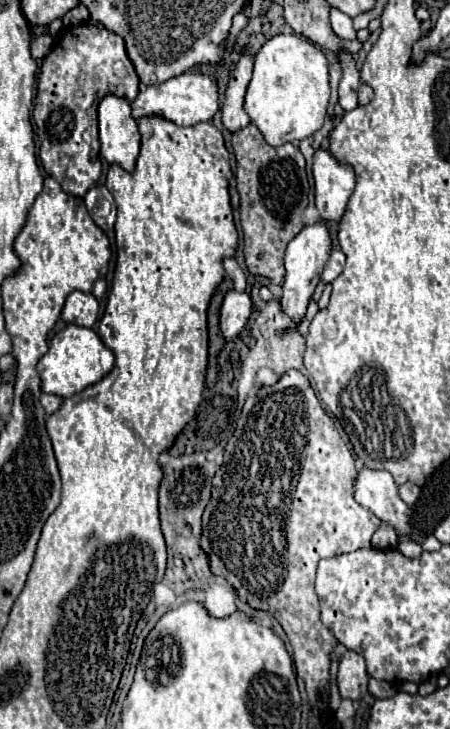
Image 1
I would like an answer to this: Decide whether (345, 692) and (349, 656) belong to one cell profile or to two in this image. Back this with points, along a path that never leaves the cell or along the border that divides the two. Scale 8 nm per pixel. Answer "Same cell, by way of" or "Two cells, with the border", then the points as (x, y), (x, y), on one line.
Same cell, by way of (348, 673)

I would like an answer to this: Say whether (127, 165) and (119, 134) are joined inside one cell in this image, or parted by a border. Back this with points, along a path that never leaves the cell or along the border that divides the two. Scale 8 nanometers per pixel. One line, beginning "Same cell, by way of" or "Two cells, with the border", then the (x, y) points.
Same cell, by way of (117, 151)

